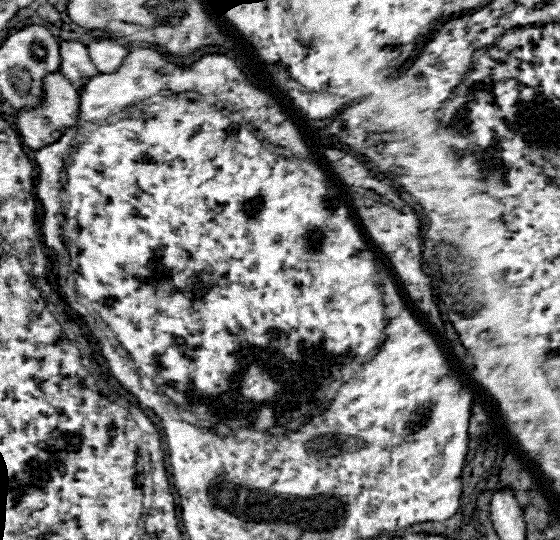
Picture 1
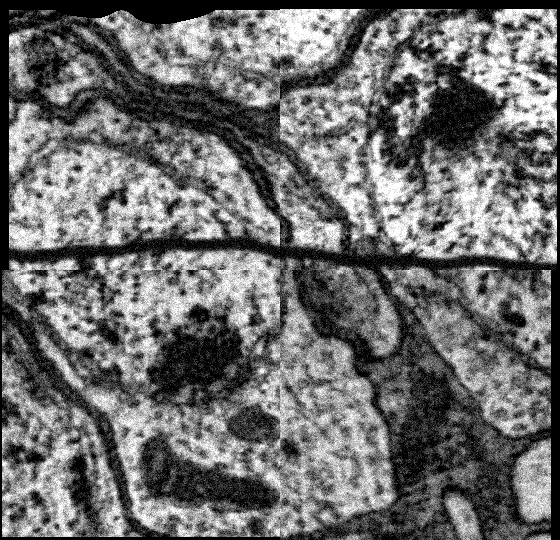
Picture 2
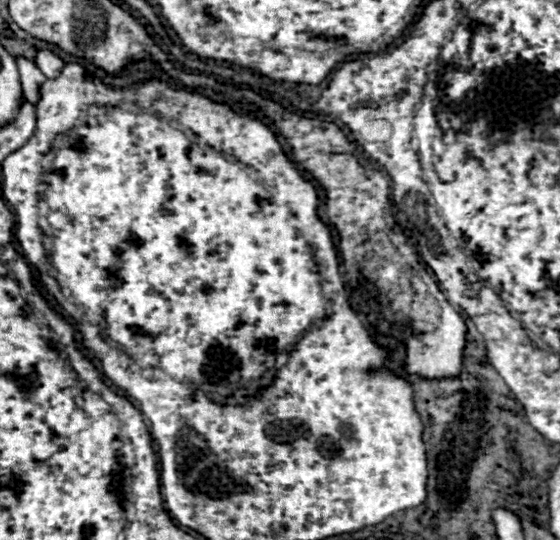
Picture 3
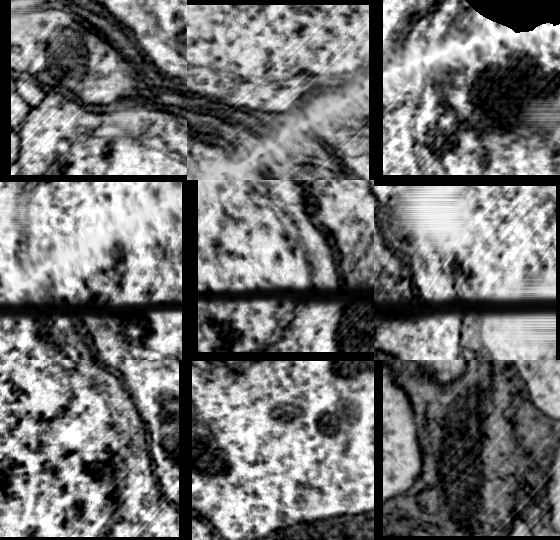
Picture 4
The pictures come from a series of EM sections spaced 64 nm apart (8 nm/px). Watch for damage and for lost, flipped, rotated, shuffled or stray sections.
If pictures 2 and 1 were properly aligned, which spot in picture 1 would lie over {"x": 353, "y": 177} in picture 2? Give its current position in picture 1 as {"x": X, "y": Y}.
{"x": 431, "y": 174}

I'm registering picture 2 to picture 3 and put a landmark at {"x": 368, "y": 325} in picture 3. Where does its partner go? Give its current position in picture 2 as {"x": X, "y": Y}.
{"x": 313, "y": 326}

